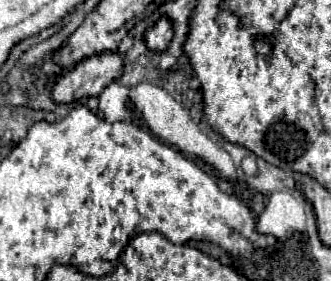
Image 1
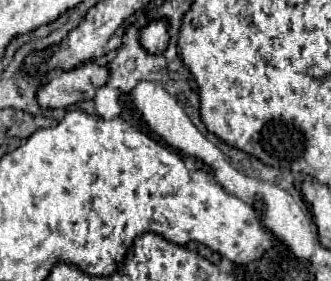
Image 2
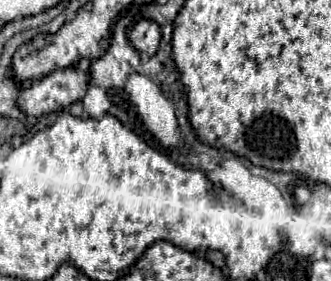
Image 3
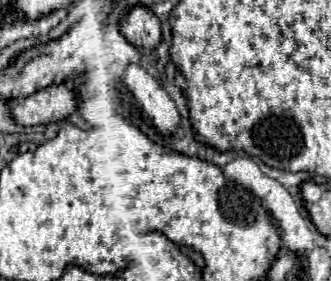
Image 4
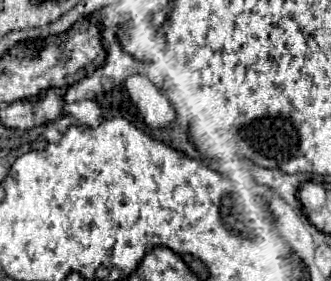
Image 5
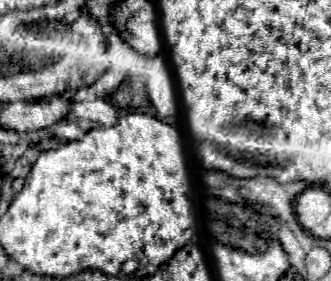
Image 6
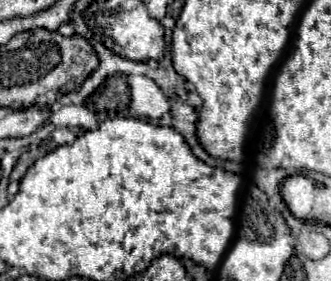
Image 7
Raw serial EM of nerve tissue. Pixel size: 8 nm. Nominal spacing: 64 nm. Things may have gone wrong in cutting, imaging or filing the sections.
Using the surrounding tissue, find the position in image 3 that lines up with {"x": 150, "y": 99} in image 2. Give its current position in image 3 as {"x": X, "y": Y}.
{"x": 145, "y": 97}

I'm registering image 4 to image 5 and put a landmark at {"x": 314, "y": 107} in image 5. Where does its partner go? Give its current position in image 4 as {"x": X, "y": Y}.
{"x": 316, "y": 106}

